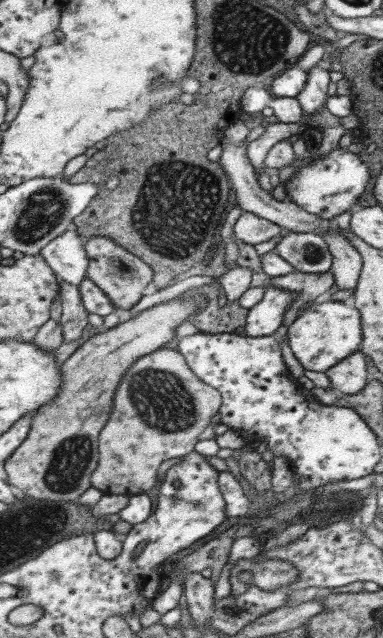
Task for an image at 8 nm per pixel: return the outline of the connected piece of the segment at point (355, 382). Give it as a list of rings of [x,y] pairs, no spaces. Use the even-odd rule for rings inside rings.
[[[357,350],[331,366],[331,369],[325,372],[330,388],[339,390],[342,395],[359,392],[367,384],[367,366],[364,359],[365,356]]]

